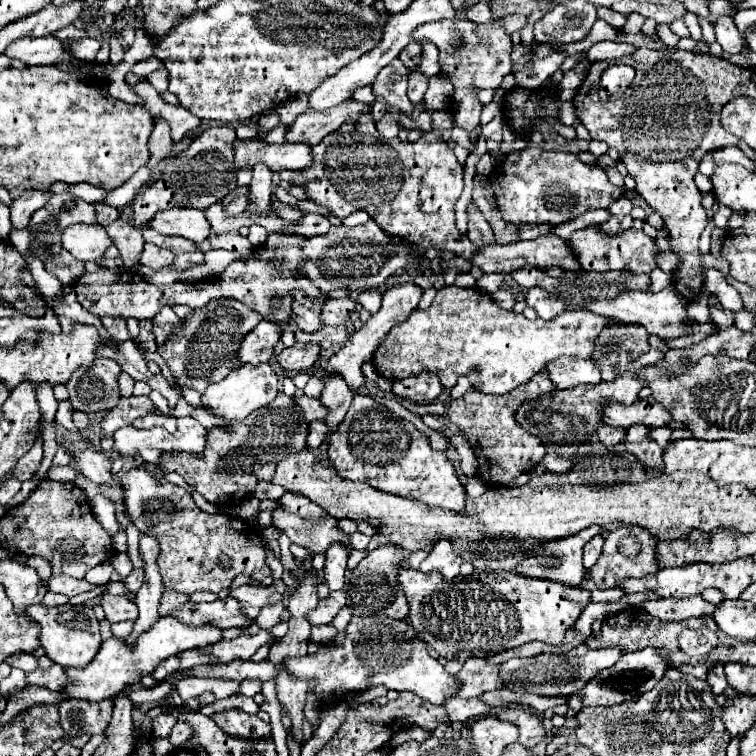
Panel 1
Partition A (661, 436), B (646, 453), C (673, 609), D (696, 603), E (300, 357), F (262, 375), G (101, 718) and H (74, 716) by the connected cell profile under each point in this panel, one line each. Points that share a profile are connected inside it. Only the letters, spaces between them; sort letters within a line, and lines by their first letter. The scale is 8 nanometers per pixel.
A
B
C D
E
F
G H

